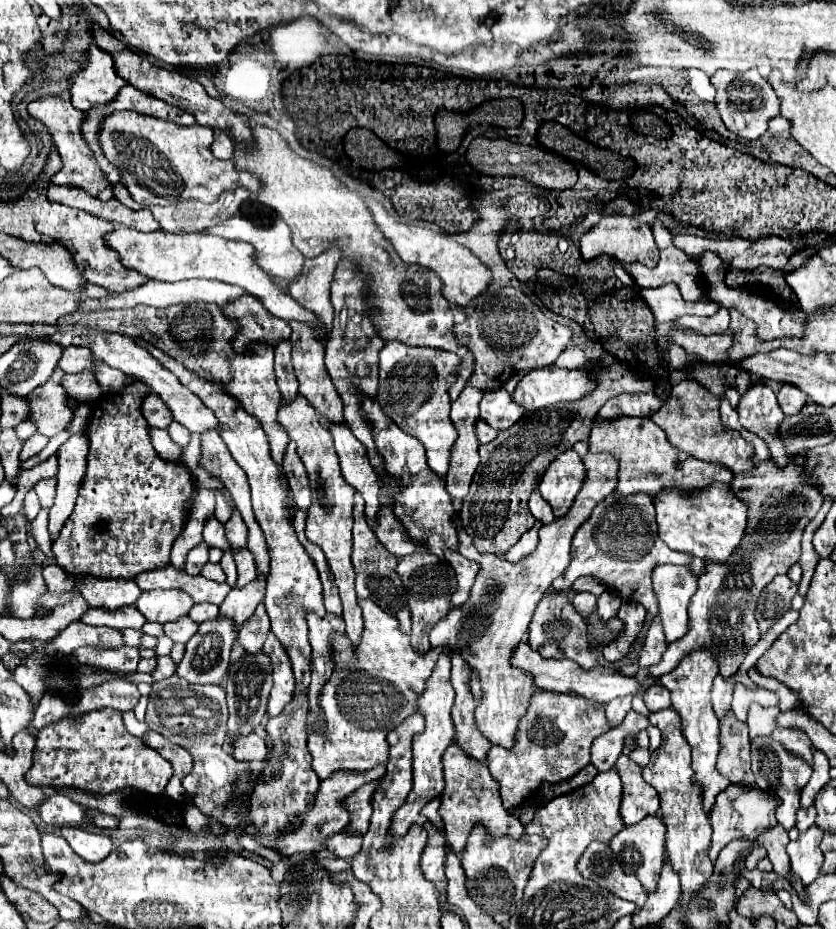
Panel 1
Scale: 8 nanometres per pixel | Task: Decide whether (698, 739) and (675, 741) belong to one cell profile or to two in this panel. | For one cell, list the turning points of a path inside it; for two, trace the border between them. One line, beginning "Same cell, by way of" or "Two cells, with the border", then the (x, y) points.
Two cells, with the border (671, 707), (680, 716), (683, 736), (685, 736), (685, 740), (687, 740), (691, 747), (693, 780), (702, 788), (702, 794)

